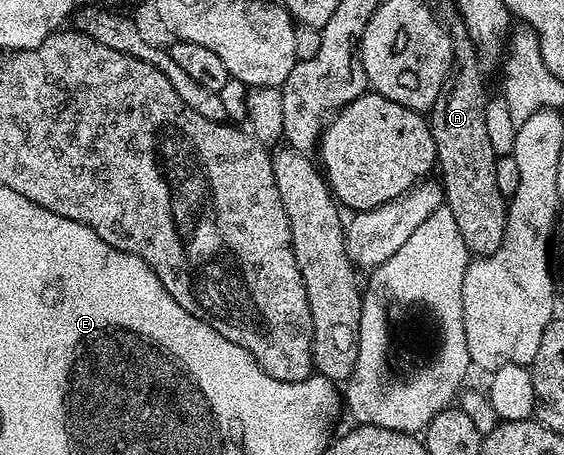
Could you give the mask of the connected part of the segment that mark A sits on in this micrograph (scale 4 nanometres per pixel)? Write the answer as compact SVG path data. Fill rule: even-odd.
M453 18L454 20L448 22L449 36L452 39L452 69L449 70L447 77L444 79L443 88L439 91L439 97L436 98L435 105L429 110L429 127L432 130L432 139L435 141L437 149L437 167L442 171L439 176L439 181L442 185L442 196L445 205L451 209L451 213L454 214L455 225L458 226L460 233L463 236L464 244L467 245L470 254L480 257L482 255L490 255L497 250L502 243L503 233L505 232L506 225L506 213L508 211L506 196L502 194L498 189L498 182L495 181L495 165L498 161L498 156L494 147L491 145L491 141L488 140L487 125L484 124L484 118L486 117L486 109L489 106L489 100L487 100L487 93L485 91L485 81L483 79L483 67L480 57L477 53L477 49L474 47L472 39L468 35L466 25L460 18Z

